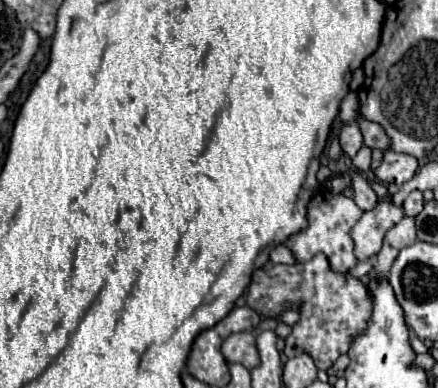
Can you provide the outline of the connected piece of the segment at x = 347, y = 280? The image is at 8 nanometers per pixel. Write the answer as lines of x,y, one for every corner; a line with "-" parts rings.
322,253
308,263
296,265
264,265
252,273
248,285
248,305
262,317
278,317
286,307
302,303
300,323
292,327
286,339
286,357
308,353
318,369
330,369
334,361
348,351
356,333
364,331
372,313
372,299
358,279
346,273
334,273

